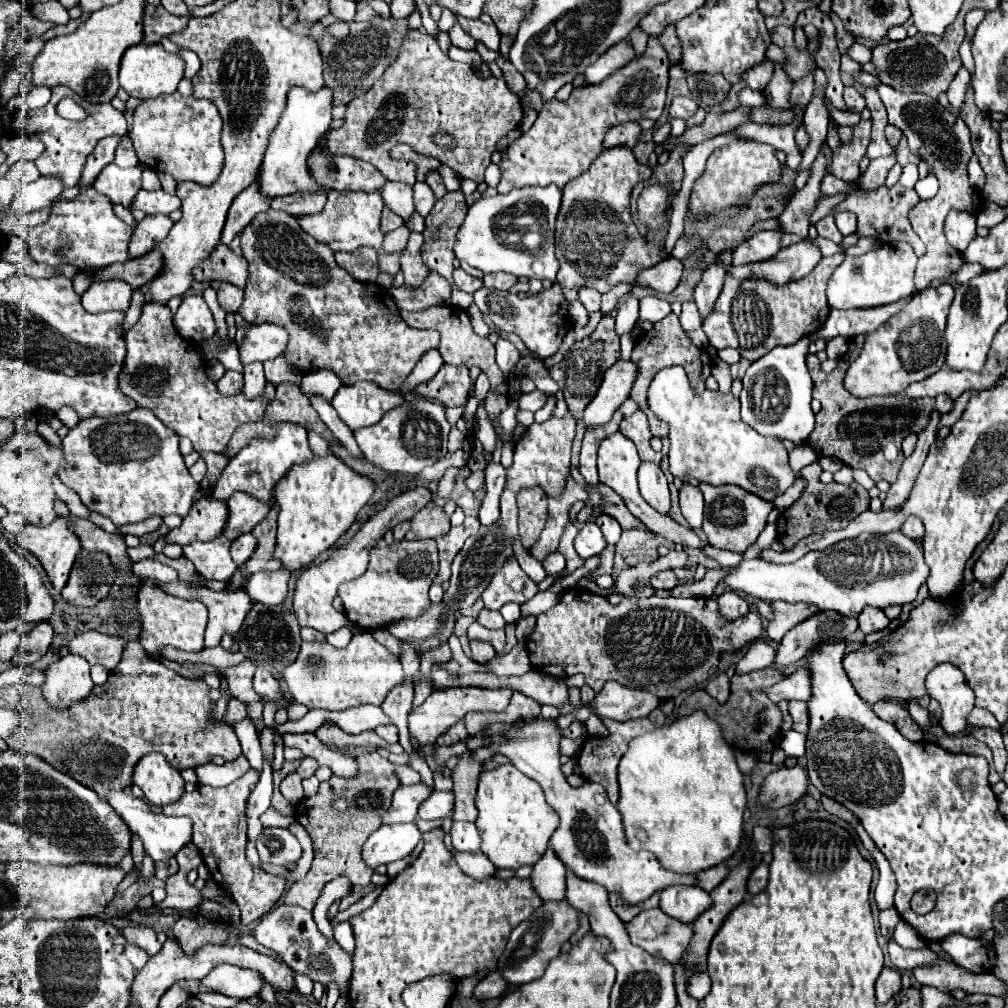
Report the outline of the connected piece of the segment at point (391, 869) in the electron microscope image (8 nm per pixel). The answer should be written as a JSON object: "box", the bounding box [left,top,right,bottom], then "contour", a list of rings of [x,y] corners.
{"box":[388,841,423,879],"contour":[[[420,841],[414,848],[414,851],[404,857],[404,859],[388,863],[388,877],[390,877],[390,879],[394,879],[394,877],[396,877],[396,875],[398,875],[398,873],[404,869],[404,867],[408,867],[408,865],[410,865],[410,863],[412,863],[412,861],[414,861],[414,859],[419,856],[420,852],[423,849],[423,844],[423,841]]]}

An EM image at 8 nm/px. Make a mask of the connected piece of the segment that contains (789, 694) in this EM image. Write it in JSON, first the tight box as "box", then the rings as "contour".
{"box":[766,667,812,703],"contour":[[[800,667],[792,675],[788,675],[784,681],[766,689],[766,693],[774,703],[780,703],[782,699],[786,699],[786,701],[792,701],[792,699],[808,701],[810,693],[812,693],[812,675],[808,673],[808,669]]]}

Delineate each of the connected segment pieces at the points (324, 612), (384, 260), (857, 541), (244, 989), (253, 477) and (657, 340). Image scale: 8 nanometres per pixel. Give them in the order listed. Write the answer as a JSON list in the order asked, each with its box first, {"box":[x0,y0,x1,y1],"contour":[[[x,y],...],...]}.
[{"box":[294,487,430,641],"contour":[[[416,487],[408,493],[402,493],[394,499],[390,499],[390,503],[378,511],[372,519],[368,519],[366,523],[362,523],[362,527],[358,529],[358,533],[346,541],[342,547],[334,549],[332,555],[322,561],[322,563],[316,563],[316,565],[310,565],[302,571],[302,575],[298,577],[296,581],[296,589],[294,589],[294,613],[296,613],[296,619],[302,627],[312,627],[316,631],[302,631],[302,641],[326,641],[324,634],[330,634],[340,629],[346,621],[344,613],[340,613],[334,608],[334,614],[330,613],[332,609],[332,599],[336,597],[338,593],[338,587],[346,581],[352,581],[354,577],[362,575],[366,571],[366,565],[368,565],[368,551],[376,545],[376,541],[392,527],[396,527],[398,523],[406,521],[406,519],[412,519],[416,515],[416,511],[420,511],[428,501],[430,501],[430,491],[428,487]]]},{"box":[298,191,404,277],"contour":[[[330,191],[328,201],[322,213],[310,215],[310,217],[300,217],[298,223],[306,233],[310,233],[316,241],[328,245],[332,251],[346,251],[352,253],[362,247],[372,247],[378,253],[378,269],[380,273],[386,273],[394,277],[400,269],[400,257],[404,251],[388,253],[384,251],[384,231],[380,229],[380,219],[382,219],[382,207],[384,201],[378,191],[374,193],[354,193],[354,191]]]},{"box":[724,531,928,615],"contour":[[[900,531],[888,533],[888,535],[872,535],[872,533],[862,533],[862,537],[854,537],[854,539],[846,539],[840,541],[824,551],[812,551],[808,555],[804,555],[802,559],[788,563],[788,565],[778,565],[778,563],[768,563],[760,557],[756,559],[748,559],[738,563],[736,567],[732,567],[724,579],[724,583],[732,589],[732,591],[744,591],[750,597],[758,597],[766,603],[772,601],[788,601],[788,603],[798,603],[798,601],[806,601],[806,603],[814,603],[818,609],[834,609],[842,615],[858,615],[860,609],[864,605],[872,605],[872,607],[888,607],[888,605],[902,605],[902,603],[910,603],[916,599],[918,587],[926,581],[928,577],[928,567],[922,559],[922,549],[918,549],[914,545],[912,539],[908,539],[906,535],[902,535]]]},{"box":[202,965,262,999],"contour":[[[216,965],[204,979],[202,985],[210,991],[222,993],[234,999],[248,999],[258,995],[262,983],[260,975],[250,969],[242,969],[236,965]]]},{"box":[212,421,312,501],"contour":[[[276,421],[272,423],[272,429],[274,429],[272,439],[256,437],[230,459],[230,463],[226,465],[222,477],[218,479],[212,491],[212,497],[226,501],[234,491],[246,491],[256,499],[268,501],[268,497],[272,497],[272,487],[278,483],[278,479],[284,477],[292,465],[304,463],[312,457],[306,439],[306,429],[302,425],[290,421]]]},{"box":[630,313,712,437],"contour":[[[670,313],[668,317],[664,317],[662,321],[654,323],[654,327],[650,331],[644,331],[640,341],[636,343],[634,347],[634,353],[632,353],[632,361],[638,365],[638,377],[632,385],[632,391],[630,391],[630,399],[638,403],[638,407],[648,415],[648,423],[650,423],[650,431],[654,437],[666,437],[668,435],[668,425],[664,425],[650,409],[648,409],[648,403],[646,403],[646,391],[648,391],[648,385],[650,381],[654,379],[654,375],[664,369],[664,367],[672,367],[672,365],[680,365],[686,369],[688,373],[688,379],[690,379],[690,385],[696,393],[702,393],[704,391],[704,381],[706,377],[710,375],[710,369],[712,369],[712,361],[710,361],[710,355],[702,349],[702,347],[696,347],[692,343],[692,339],[682,331],[680,323],[678,323],[678,317],[674,313]]]}]

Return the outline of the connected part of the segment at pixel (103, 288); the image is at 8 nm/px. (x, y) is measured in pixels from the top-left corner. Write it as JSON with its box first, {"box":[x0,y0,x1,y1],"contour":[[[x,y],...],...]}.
{"box":[82,281,132,313],"contour":[[[98,281],[82,295],[82,305],[88,313],[106,313],[112,309],[128,309],[132,287],[124,281]]]}

